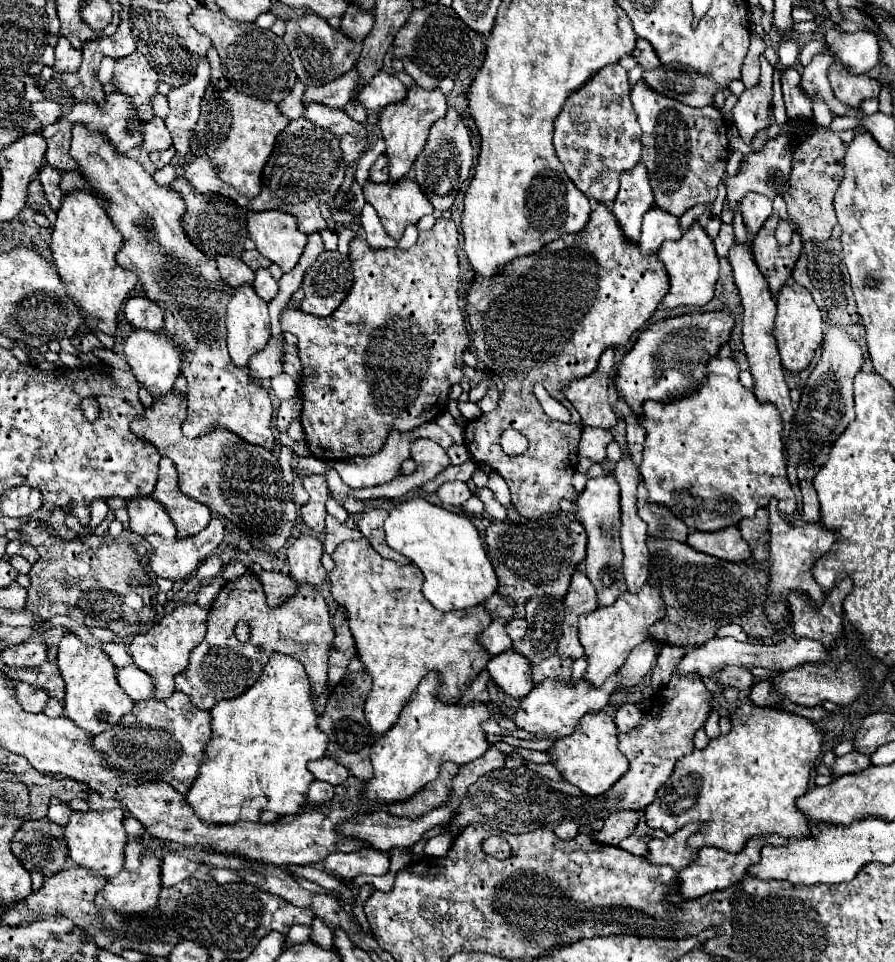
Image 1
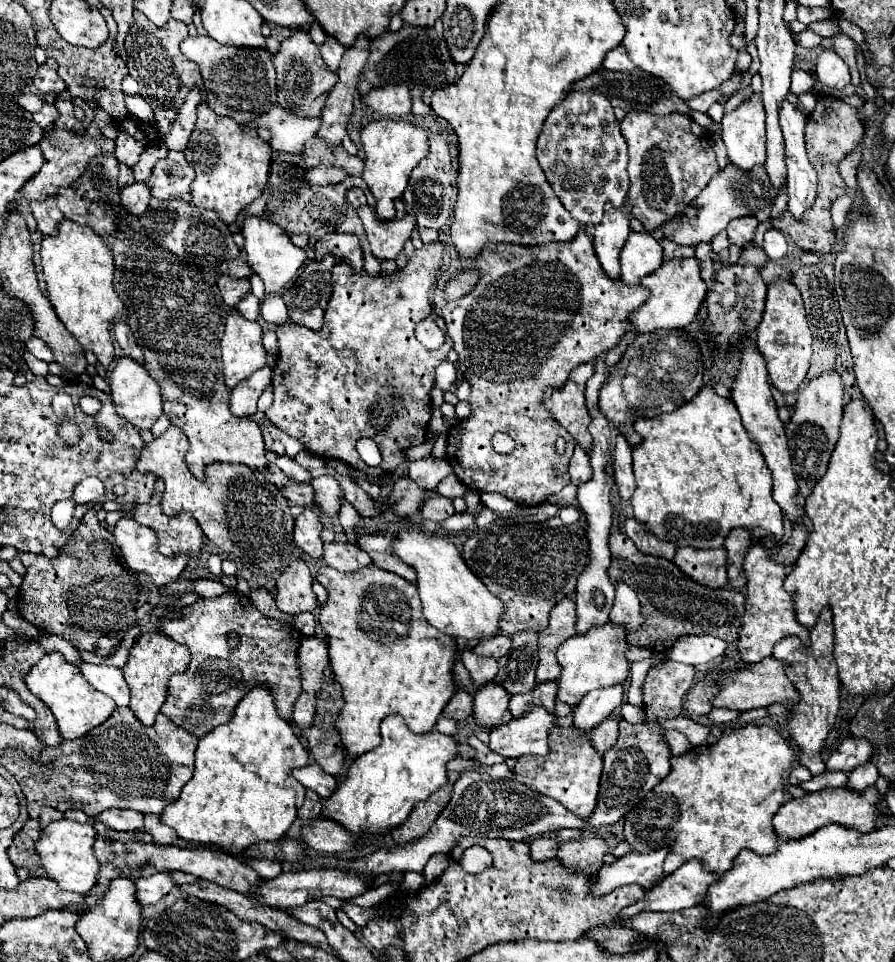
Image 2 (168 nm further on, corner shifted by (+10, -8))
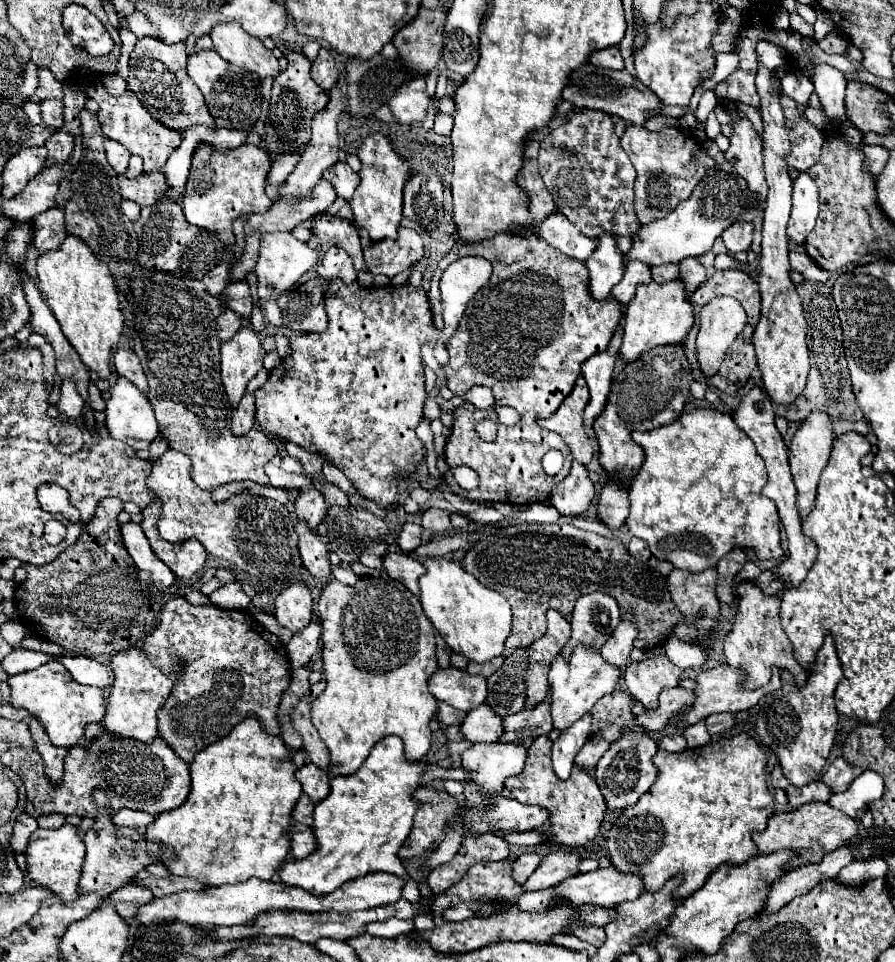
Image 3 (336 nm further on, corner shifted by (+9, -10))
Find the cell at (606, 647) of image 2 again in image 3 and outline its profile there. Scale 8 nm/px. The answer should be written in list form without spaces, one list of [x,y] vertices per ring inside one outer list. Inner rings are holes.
[[[578,646],[570,658],[570,664],[564,662],[564,658],[556,656],[550,664],[548,672],[548,688],[550,688],[550,712],[554,720],[556,730],[566,730],[576,720],[580,720],[584,714],[588,714],[596,700],[600,700],[604,694],[610,694],[620,680],[620,670],[616,666],[608,666],[600,654],[592,654],[586,646]]]

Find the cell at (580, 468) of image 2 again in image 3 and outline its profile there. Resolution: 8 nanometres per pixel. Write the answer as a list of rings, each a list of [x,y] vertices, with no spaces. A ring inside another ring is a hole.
[[[572,462],[570,474],[558,482],[550,492],[552,506],[562,516],[580,516],[588,510],[594,498],[594,484],[588,478],[588,472],[578,462]]]

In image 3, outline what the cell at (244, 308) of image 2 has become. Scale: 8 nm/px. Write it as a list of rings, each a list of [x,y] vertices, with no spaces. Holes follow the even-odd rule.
[[[226,308],[226,310],[216,318],[216,326],[218,326],[218,340],[220,340],[220,342],[226,342],[226,340],[230,340],[230,338],[240,330],[242,318],[240,318],[234,310]]]

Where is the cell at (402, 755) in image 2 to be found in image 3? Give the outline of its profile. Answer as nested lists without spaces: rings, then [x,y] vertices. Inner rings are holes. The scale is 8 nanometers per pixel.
[[[388,736],[372,748],[356,774],[334,776],[330,780],[330,794],[314,810],[312,832],[316,836],[316,852],[302,860],[284,862],[278,870],[280,882],[304,888],[314,896],[324,896],[344,882],[370,872],[408,876],[398,850],[410,834],[412,818],[418,810],[412,794],[426,766],[424,762],[406,762],[402,740]]]

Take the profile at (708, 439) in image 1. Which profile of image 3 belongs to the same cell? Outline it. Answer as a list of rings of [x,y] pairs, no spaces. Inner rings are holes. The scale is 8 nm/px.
[[[698,408],[682,414],[668,426],[648,432],[632,432],[632,440],[644,450],[644,464],[630,484],[630,514],[626,526],[632,536],[644,540],[658,560],[670,562],[674,568],[698,574],[714,568],[718,560],[732,548],[752,548],[758,560],[780,558],[780,520],[772,500],[762,494],[766,470],[756,454],[752,440],[736,426],[730,414]]]

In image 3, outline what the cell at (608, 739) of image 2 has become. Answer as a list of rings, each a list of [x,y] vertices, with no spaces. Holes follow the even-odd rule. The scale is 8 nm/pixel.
[[[592,738],[592,740],[588,740],[588,742],[580,748],[580,752],[576,754],[574,764],[580,766],[580,768],[586,770],[586,772],[594,770],[596,762],[598,762],[600,756],[608,750],[608,746],[610,746],[610,744],[608,744],[608,742],[600,742],[600,738]]]

